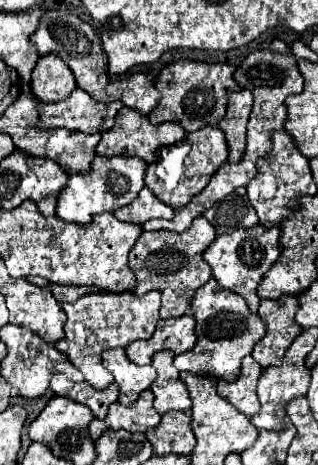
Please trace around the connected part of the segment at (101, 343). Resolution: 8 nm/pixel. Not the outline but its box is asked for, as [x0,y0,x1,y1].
[53,291,161,389]

